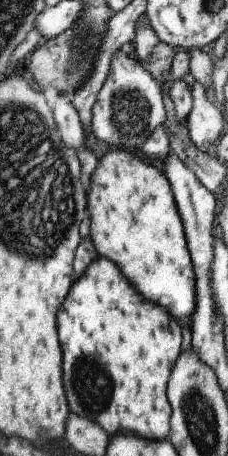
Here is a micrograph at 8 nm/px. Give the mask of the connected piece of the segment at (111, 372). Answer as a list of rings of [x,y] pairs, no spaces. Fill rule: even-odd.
[[[99,255],[97,260],[93,260],[87,266],[86,273],[72,282],[71,288],[67,292],[67,298],[65,298],[65,302],[61,304],[61,308],[57,312],[57,334],[63,353],[62,379],[70,412],[75,412],[77,416],[85,416],[95,420],[110,436],[117,434],[117,432],[129,432],[129,434],[133,432],[135,436],[141,436],[145,440],[165,440],[170,436],[172,408],[167,398],[167,382],[169,382],[169,376],[171,376],[171,368],[177,362],[177,356],[181,354],[181,342],[183,342],[181,339],[181,326],[167,310],[159,308],[157,304],[153,304],[151,300],[141,296],[133,288],[133,284],[121,274],[119,266],[113,260],[107,260],[107,258]]]

